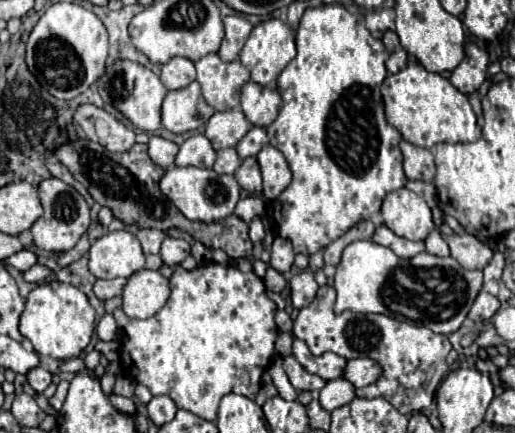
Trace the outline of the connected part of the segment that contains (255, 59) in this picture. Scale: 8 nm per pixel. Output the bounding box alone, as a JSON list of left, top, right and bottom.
[239,18,295,86]

